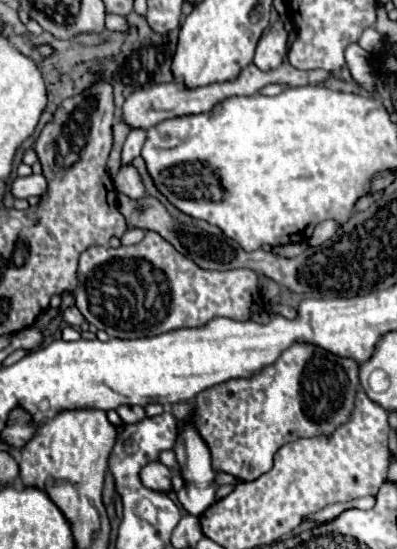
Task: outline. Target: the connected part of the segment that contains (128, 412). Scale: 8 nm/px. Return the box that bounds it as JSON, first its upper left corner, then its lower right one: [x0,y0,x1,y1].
[116,405,146,423]

